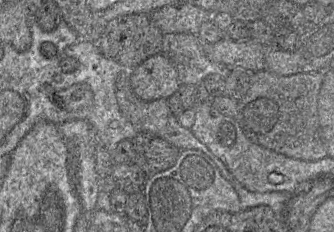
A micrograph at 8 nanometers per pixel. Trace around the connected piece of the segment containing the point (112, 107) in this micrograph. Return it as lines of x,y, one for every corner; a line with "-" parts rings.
79,39
76,43
67,47
64,51
64,56
74,57
75,59
77,59
78,68
72,73
65,73
61,70
61,75
54,75
54,77
52,78
52,87
56,89
58,105
65,106
65,100
71,100
73,98
73,95
69,96
69,98
58,96
58,94
60,94
62,91
69,89
75,84
87,84
94,95
93,105
90,107
82,108
81,110
72,110
77,111
76,119
87,121
91,125
97,139
103,143
104,147
109,152
112,152
121,141
131,141
137,135
138,131
133,126
133,124
122,114
116,96
116,80
117,77
125,71
125,68
115,61
106,58
101,53
98,45
91,42
89,39

